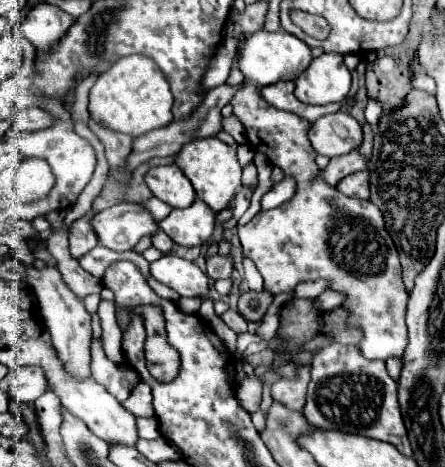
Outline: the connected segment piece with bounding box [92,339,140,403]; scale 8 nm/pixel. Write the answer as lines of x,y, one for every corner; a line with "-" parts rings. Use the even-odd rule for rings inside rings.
92,339
92,379
106,387
120,403
124,403
140,377
132,367
118,367
108,361
102,351
102,341

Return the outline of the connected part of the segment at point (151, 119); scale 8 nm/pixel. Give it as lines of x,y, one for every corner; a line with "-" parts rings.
128,55
118,59
104,75
98,77
90,89
88,113
90,117
116,133
126,133
130,137
140,137
152,129
160,129
172,121
172,93
164,73
150,57

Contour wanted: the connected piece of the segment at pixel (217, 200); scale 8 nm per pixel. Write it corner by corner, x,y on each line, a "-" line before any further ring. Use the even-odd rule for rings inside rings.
200,137
194,139
186,145
182,145
182,149
176,153
174,163
180,167
180,171
190,179
190,183
196,189
196,195
214,211
222,211
230,205
230,201
234,199
236,189
242,185
240,183
240,175
242,175
242,167
236,159
236,149
222,143
218,137

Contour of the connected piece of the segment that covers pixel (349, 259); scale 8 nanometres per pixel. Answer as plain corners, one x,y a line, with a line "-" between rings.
246,85
244,89
240,89
230,103
234,107
234,115
246,127
248,147
252,151
264,153
272,165
280,167
286,177
294,177
296,181
296,193
290,201
266,213
258,213
248,225
238,227
244,257
256,263
260,275
264,277
264,289
272,295
280,295
280,293
292,293
294,287
302,281
326,279
330,283
330,289
344,295
342,307
350,313
346,325
362,329
364,333
362,341
358,343
360,353
366,359
384,359
384,361
390,357
402,359
404,349
408,345
408,327
406,327
408,293
400,275
398,251
384,227
384,217
378,211
378,207
372,205
370,201
360,201
354,197
350,199
338,187
328,185
324,179
318,177
320,169
314,161
316,153
306,137
310,129
308,121
300,119
296,113
280,111
264,103
258,97
258,89
254,85

